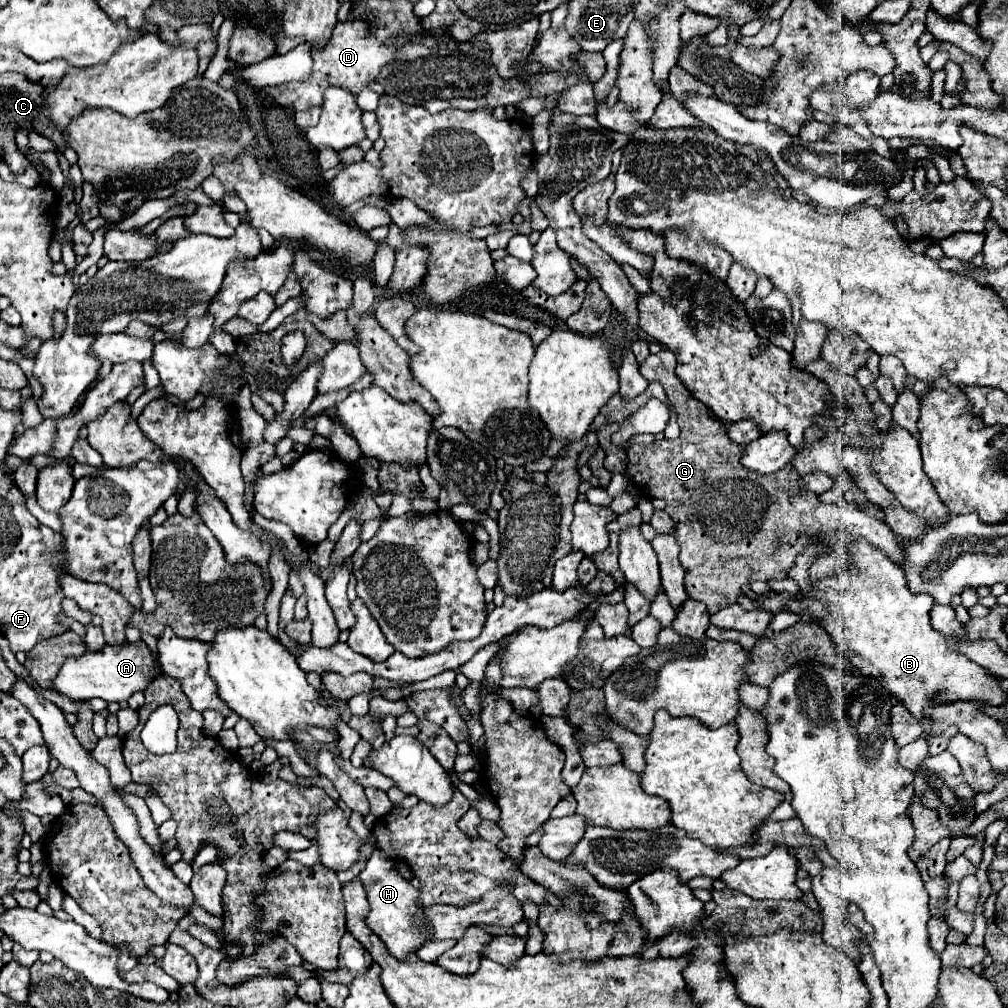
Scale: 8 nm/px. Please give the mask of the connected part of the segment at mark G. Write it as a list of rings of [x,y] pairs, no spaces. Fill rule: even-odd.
[[[662,348],[658,354],[650,354],[640,364],[640,374],[644,378],[658,380],[664,386],[670,404],[678,412],[680,436],[676,440],[666,440],[666,438],[654,440],[648,446],[630,446],[626,450],[628,454],[626,470],[644,496],[666,500],[664,510],[674,522],[674,536],[682,548],[680,564],[686,570],[684,586],[690,598],[704,602],[708,606],[708,612],[716,614],[724,606],[738,602],[738,598],[744,594],[742,586],[748,586],[754,580],[762,582],[784,580],[796,556],[810,542],[830,548],[836,544],[864,538],[868,540],[868,544],[882,550],[892,562],[898,564],[898,546],[902,546],[902,540],[890,530],[890,526],[886,526],[882,520],[868,516],[854,502],[840,502],[840,504],[818,502],[816,494],[802,492],[798,488],[800,476],[786,468],[764,476],[746,470],[740,464],[742,446],[730,442],[726,434],[726,424],[718,422],[718,418],[714,418],[712,412],[692,396],[692,392],[682,384],[682,380],[674,374],[674,370],[676,370],[676,356],[668,348]]]

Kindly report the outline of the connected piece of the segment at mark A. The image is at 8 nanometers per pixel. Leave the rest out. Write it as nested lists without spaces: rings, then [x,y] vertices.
[[[144,642],[138,646],[104,646],[100,652],[86,652],[78,658],[66,658],[60,666],[56,678],[52,680],[54,690],[66,694],[68,698],[86,702],[92,698],[102,698],[106,702],[122,702],[136,690],[144,690],[152,680],[152,654]]]

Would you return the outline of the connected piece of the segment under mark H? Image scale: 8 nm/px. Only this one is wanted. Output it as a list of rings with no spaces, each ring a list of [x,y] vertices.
[[[374,848],[372,856],[366,860],[366,866],[358,874],[358,878],[366,890],[366,900],[370,906],[364,920],[382,938],[382,942],[396,958],[406,958],[406,954],[414,952],[420,944],[426,942],[426,938],[418,938],[418,930],[410,926],[410,914],[418,914],[416,888],[394,870],[392,858],[388,858],[380,848]]]

